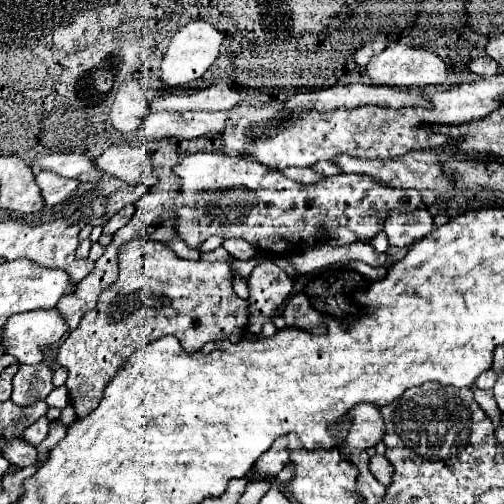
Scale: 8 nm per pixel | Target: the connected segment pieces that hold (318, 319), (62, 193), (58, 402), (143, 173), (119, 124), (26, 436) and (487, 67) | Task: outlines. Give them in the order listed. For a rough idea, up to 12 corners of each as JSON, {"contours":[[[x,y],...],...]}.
{"contours":[[[306,294],[292,296],[282,310],[286,326],[318,328],[322,314]],[[38,172],[36,184],[46,206],[56,206],[78,180]],[[64,386],[54,388],[46,404],[62,410],[68,404]],[[146,144],[110,146],[94,164],[130,186],[158,182]],[[122,82],[110,112],[112,126],[134,132],[148,114],[140,82]],[[48,418],[26,426],[22,440],[34,448],[48,436]],[[488,56],[470,60],[476,76],[498,74],[498,64]]]}

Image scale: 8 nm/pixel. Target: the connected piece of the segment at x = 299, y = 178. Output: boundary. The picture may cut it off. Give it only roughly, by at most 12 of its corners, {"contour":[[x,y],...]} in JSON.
{"contour":[[310,168],[294,170],[292,176],[302,184],[316,184],[324,176]]}

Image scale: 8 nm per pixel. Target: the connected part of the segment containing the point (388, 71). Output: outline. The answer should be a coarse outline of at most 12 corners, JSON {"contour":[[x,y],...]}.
{"contour":[[392,44],[364,76],[378,86],[446,84],[440,56]]}

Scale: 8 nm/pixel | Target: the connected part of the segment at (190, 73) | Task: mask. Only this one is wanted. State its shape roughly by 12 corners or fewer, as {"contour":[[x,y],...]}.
{"contour":[[204,20],[172,36],[162,84],[200,78],[220,52],[222,34]]}

